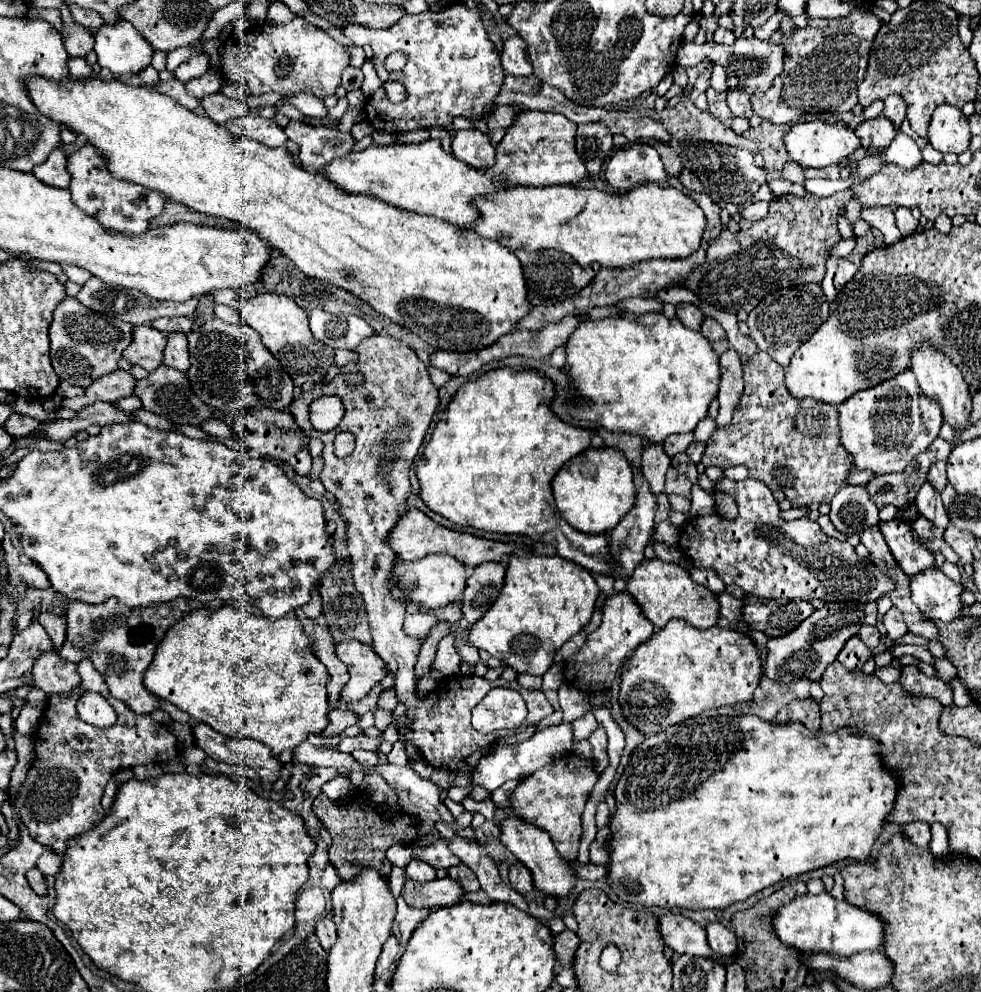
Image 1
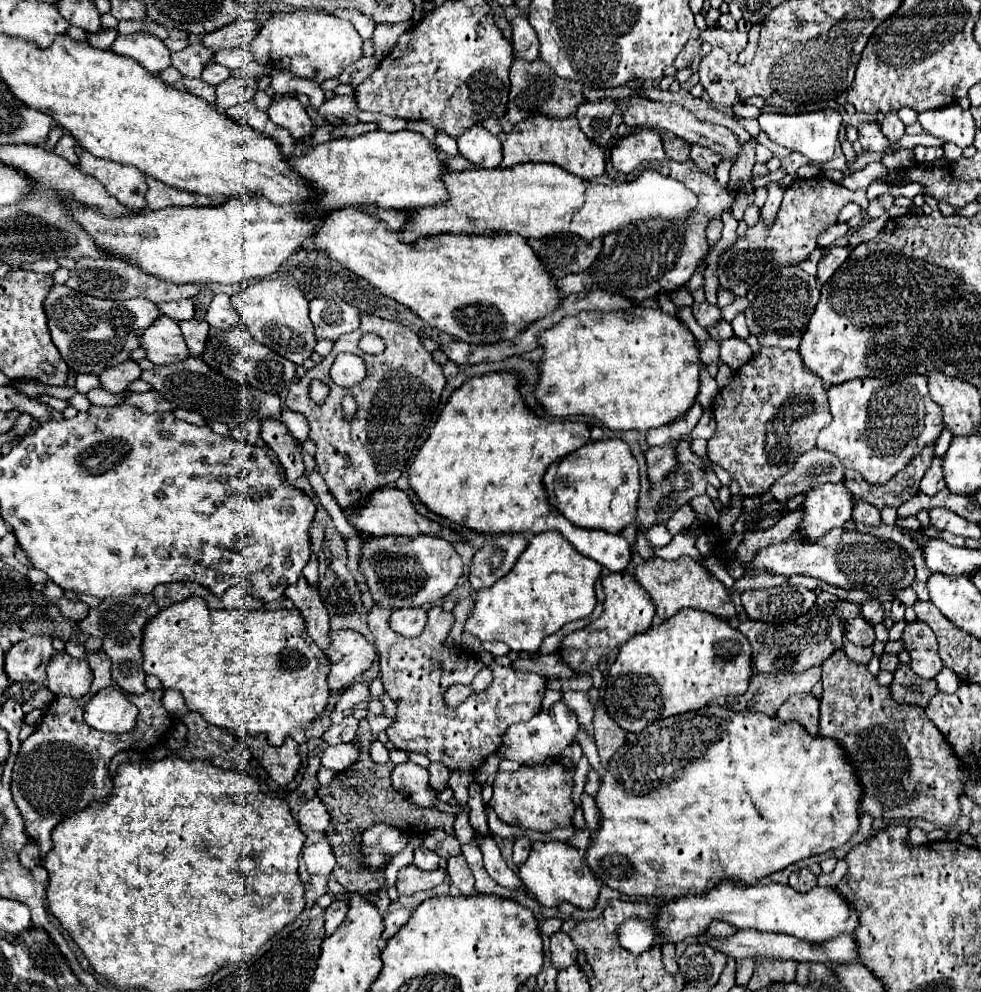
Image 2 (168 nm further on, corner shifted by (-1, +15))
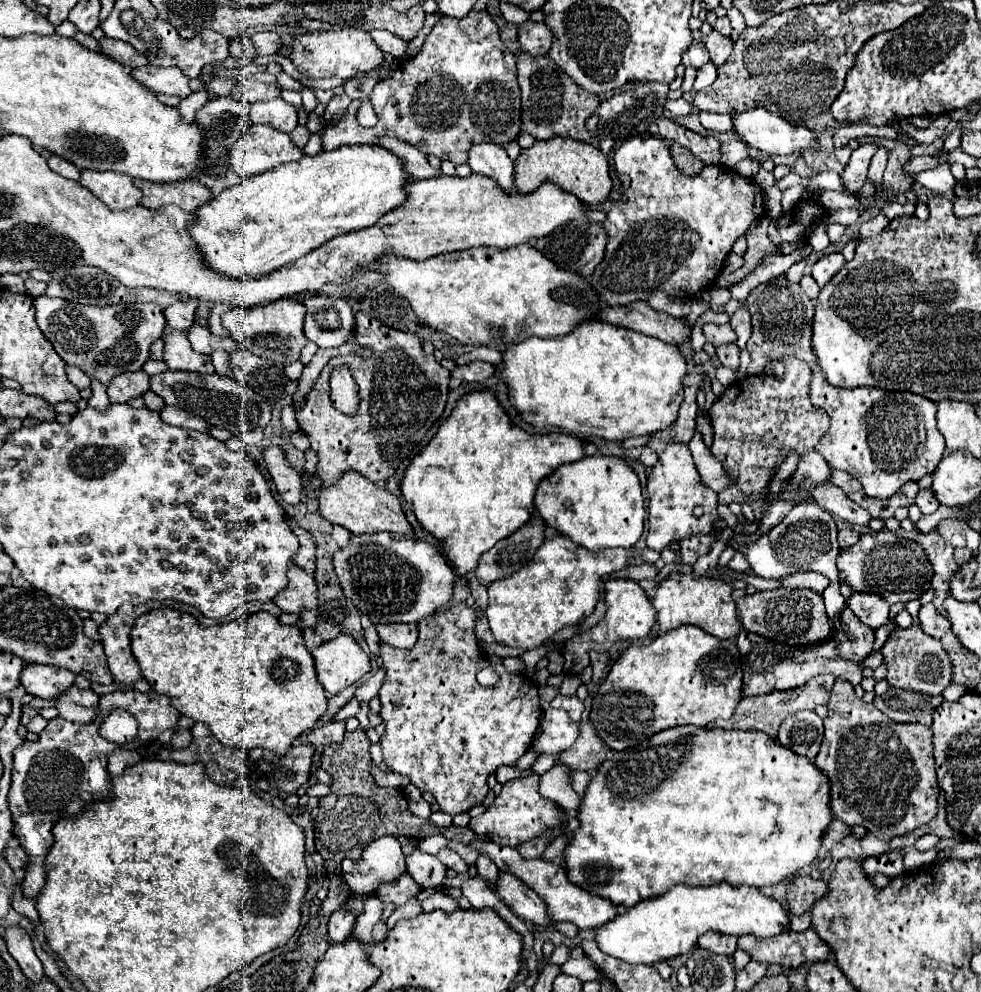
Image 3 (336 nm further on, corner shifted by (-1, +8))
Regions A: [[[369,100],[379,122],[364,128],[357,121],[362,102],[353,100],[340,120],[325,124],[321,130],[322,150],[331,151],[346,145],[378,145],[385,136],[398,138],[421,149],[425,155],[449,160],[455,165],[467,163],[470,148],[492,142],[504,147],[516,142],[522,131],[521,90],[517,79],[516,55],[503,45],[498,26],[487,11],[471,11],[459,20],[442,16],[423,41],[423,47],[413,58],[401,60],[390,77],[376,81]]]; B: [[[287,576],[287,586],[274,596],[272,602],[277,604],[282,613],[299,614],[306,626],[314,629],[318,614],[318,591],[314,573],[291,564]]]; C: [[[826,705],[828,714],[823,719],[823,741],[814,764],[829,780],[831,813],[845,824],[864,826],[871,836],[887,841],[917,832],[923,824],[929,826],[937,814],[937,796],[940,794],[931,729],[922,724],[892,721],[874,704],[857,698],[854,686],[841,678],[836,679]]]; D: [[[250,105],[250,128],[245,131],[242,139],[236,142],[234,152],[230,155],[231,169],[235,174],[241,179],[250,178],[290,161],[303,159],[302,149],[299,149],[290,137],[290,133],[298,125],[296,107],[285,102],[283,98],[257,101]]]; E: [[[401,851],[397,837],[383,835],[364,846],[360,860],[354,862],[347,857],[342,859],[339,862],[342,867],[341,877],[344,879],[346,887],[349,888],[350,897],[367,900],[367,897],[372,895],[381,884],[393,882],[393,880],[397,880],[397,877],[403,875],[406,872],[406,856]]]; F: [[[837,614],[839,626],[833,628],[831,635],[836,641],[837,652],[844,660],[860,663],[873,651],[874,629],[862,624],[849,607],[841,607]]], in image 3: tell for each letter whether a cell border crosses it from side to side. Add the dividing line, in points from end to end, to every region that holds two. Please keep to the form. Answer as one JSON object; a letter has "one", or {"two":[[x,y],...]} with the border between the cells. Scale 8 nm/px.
{"A":"one","B":"one","C":"one","D":{"two":[[251,124],[269,125],[289,134]]},"E":"one","F":"one"}

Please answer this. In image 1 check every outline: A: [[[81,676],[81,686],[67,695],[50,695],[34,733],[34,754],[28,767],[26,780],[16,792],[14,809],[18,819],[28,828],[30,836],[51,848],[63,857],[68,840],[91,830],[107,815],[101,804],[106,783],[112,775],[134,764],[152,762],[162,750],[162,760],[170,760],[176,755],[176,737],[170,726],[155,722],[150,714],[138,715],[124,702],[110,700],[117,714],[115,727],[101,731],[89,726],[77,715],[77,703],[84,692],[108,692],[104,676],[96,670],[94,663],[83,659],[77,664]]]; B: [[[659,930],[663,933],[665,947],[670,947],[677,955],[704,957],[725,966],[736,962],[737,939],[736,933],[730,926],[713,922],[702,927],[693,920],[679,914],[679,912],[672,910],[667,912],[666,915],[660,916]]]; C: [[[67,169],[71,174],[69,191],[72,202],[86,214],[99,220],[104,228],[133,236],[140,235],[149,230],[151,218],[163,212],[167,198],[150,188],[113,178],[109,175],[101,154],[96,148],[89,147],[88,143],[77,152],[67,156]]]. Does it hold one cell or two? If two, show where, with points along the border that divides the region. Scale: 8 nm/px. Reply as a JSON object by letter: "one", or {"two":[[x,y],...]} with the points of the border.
{"A":"one","B":{"two":[[705,927],[704,932],[707,942],[718,954],[735,954]]},"C":"one"}

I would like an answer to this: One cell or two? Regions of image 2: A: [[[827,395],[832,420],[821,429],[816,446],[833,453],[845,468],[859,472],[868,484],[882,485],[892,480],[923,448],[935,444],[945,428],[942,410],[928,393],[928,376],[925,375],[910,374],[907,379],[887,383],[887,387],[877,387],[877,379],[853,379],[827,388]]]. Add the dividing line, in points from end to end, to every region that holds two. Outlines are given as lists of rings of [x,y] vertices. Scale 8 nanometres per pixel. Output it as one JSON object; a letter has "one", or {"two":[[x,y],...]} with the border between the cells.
{"A":"one"}

